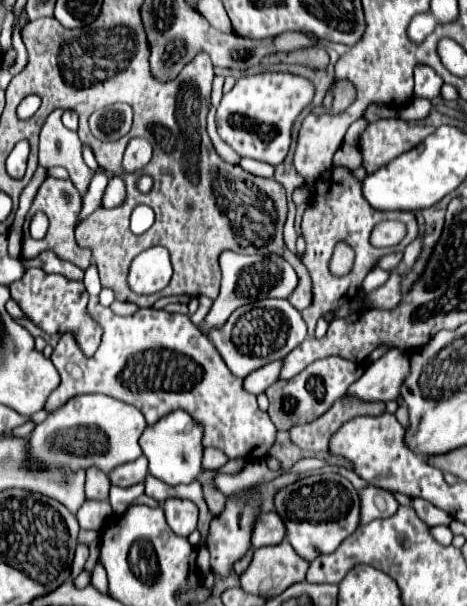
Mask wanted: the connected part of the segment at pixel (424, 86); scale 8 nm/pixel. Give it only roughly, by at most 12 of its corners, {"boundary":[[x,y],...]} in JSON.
{"boundary":[[424,64],[414,68],[414,94],[436,98],[442,88],[438,74]]}

